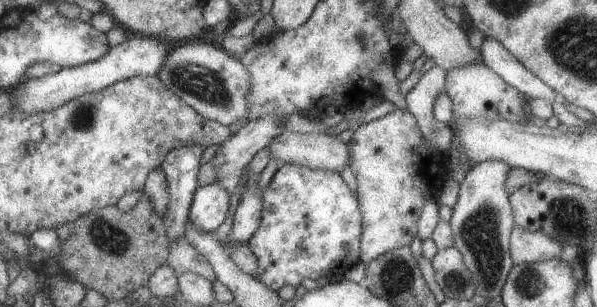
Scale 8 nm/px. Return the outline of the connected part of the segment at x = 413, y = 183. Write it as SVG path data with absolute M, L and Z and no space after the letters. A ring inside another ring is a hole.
M396 108L390 114L360 125L352 138L346 143L346 146L348 146L348 154L350 154L348 164L358 182L356 192L362 212L360 260L366 265L382 253L402 248L402 246L410 246L412 240L416 238L417 222L420 220L426 199L437 196L444 183L452 177L452 165L462 164L468 170L475 165L462 152L462 146L458 144L458 140L453 133L452 142L446 150L434 150L432 146L424 145L416 117L410 110L402 108Z

